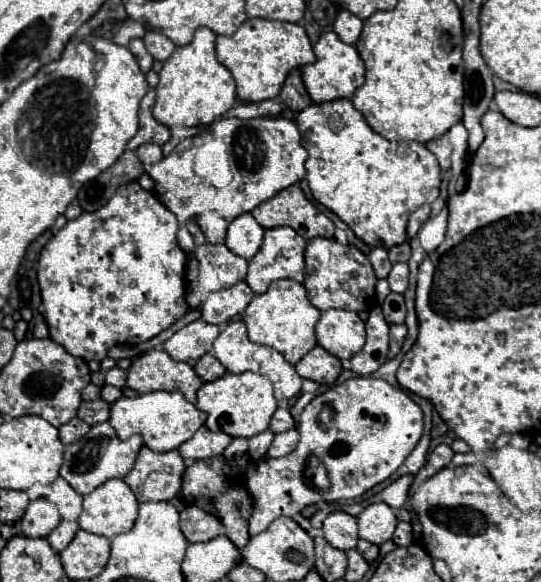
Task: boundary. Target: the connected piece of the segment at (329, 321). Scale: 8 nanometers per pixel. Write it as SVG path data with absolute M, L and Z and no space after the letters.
M330 309L316 323L318 345L338 359L350 359L364 347L366 331L360 317L346 309Z

